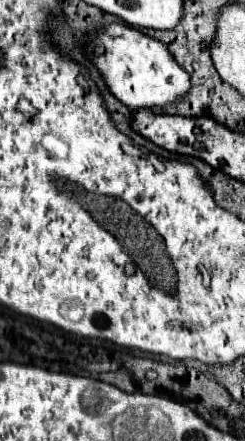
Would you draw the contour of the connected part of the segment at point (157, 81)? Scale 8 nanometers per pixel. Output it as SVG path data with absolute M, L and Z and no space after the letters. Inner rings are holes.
M116 22L106 26L96 42L104 46L104 54L92 60L92 64L98 68L110 92L128 108L164 106L182 98L190 90L190 76L174 62L162 42Z

